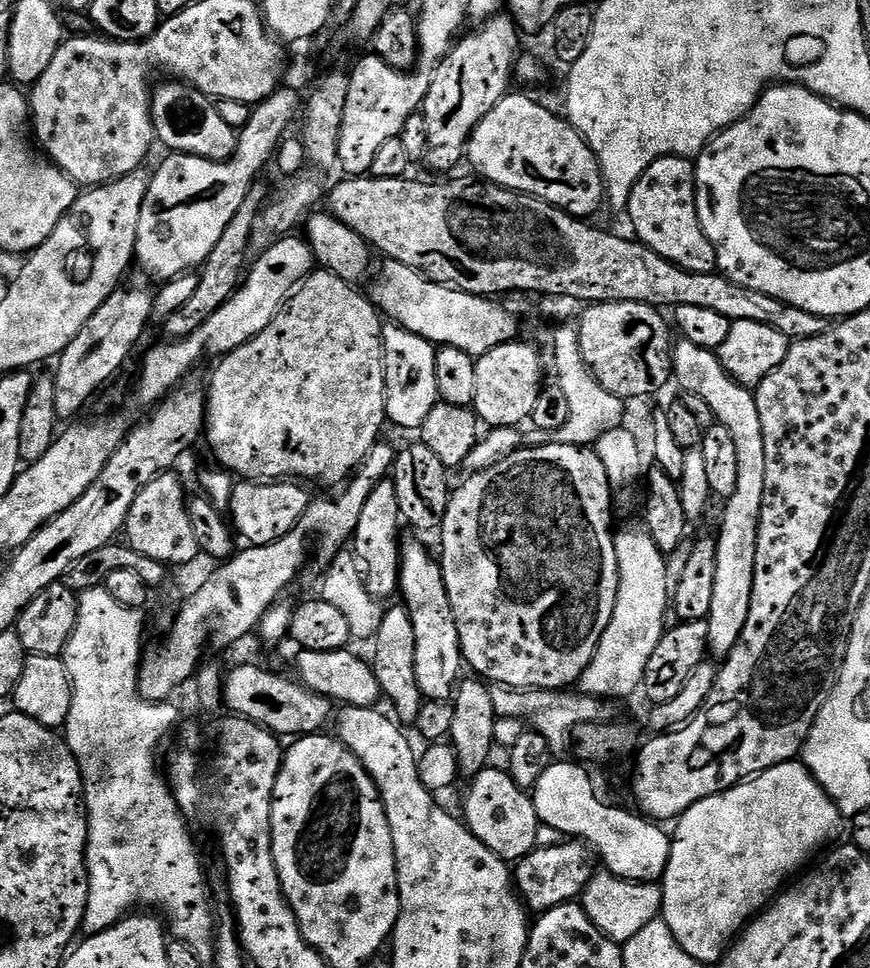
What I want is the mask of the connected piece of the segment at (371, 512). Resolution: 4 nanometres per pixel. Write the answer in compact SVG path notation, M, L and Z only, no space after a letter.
M389 478L374 486L374 494L366 501L362 510L362 518L358 518L358 530L354 537L354 555L360 561L364 573L366 590L377 598L396 596L400 586L400 540L396 538L402 529L402 517L398 506L396 481Z

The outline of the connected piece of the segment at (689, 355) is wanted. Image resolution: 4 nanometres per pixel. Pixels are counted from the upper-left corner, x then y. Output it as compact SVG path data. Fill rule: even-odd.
M683 338L675 341L672 349L672 376L684 392L698 394L706 406L714 410L716 423L726 426L734 437L734 450L738 454L738 483L734 494L723 501L720 532L715 533L718 562L714 565L714 595L708 615L706 648L717 658L730 655L742 626L750 614L750 594L754 594L754 558L758 554L758 522L762 514L762 494L766 494L766 441L762 439L762 418L758 418L756 394L751 388L738 383L722 366L713 349L694 346Z

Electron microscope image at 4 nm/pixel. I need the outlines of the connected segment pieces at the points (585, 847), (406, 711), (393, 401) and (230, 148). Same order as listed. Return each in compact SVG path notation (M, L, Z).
M565 842L560 845L552 845L549 848L535 847L530 855L519 861L514 868L514 887L520 899L524 901L529 913L548 912L554 906L575 901L593 878L594 868L592 868L591 855L593 856L593 853L588 844Z
M405 605L391 606L385 611L382 626L374 637L376 652L372 661L380 691L394 706L397 721L404 726L415 725L418 712L424 704L424 696L418 686L418 674L414 666L414 622L410 620Z
M389 323L384 328L384 411L400 428L420 429L440 400L434 379L436 350L437 345L398 324Z
M175 78L151 89L152 125L156 128L156 140L168 147L169 153L185 152L207 160L231 160L238 143L237 129L232 128L222 114L218 114L213 97L200 92L192 84Z

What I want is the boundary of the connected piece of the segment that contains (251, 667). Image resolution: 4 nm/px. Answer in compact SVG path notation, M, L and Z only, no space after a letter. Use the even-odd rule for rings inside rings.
M240 664L232 669L229 667L224 677L227 711L243 716L245 720L253 720L256 724L263 724L269 732L275 732L281 738L287 736L296 738L319 733L323 729L320 727L328 719L328 723L333 719L333 701L311 692L300 683L299 679L289 676L267 672L256 664Z

